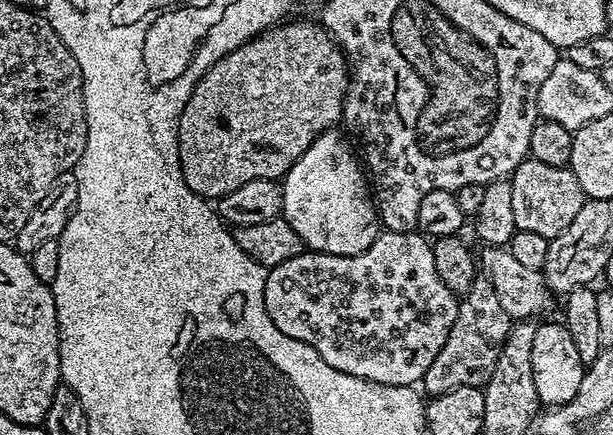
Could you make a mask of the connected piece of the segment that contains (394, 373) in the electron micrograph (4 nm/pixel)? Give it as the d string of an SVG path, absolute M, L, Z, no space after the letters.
M381 231L378 232L375 243L371 243L371 247L367 247L367 251L354 257L302 251L299 255L295 255L295 259L287 259L287 263L272 266L265 275L265 306L267 315L271 315L271 323L275 323L275 327L279 327L279 331L283 331L283 335L291 335L291 339L299 339L303 343L315 347L315 351L319 351L319 355L323 355L323 359L327 363L331 363L331 367L335 367L335 371L343 371L347 375L355 375L359 379L367 379L371 383L416 386L424 378L427 367L431 367L435 355L439 355L439 351L443 351L443 343L447 343L449 328L457 318L459 297L458 294L447 291L447 283L443 283L443 279L439 279L439 271L435 271L435 263L432 259L413 261L413 239L415 239L413 233Z

